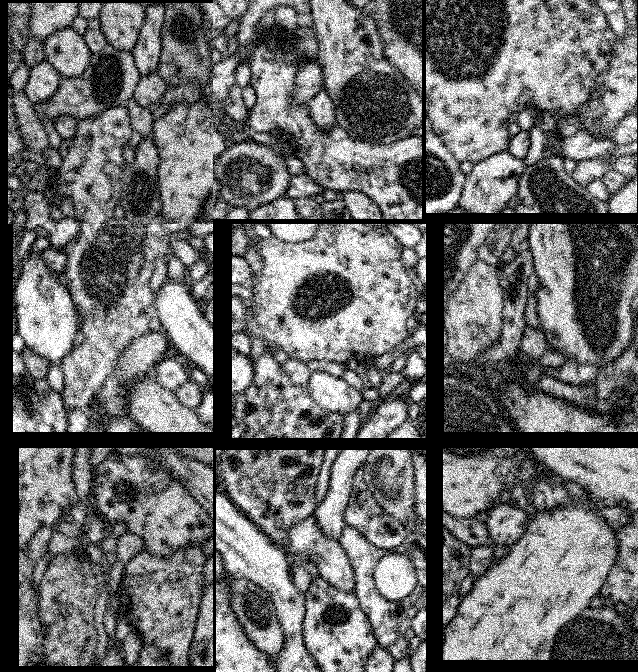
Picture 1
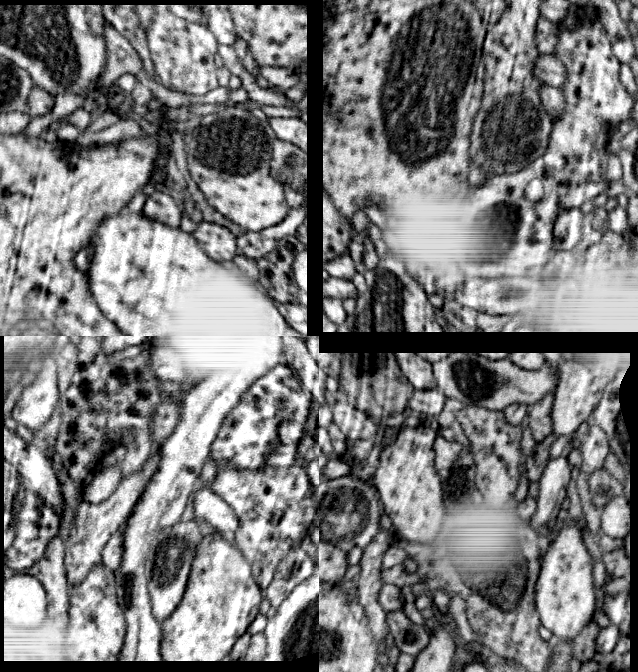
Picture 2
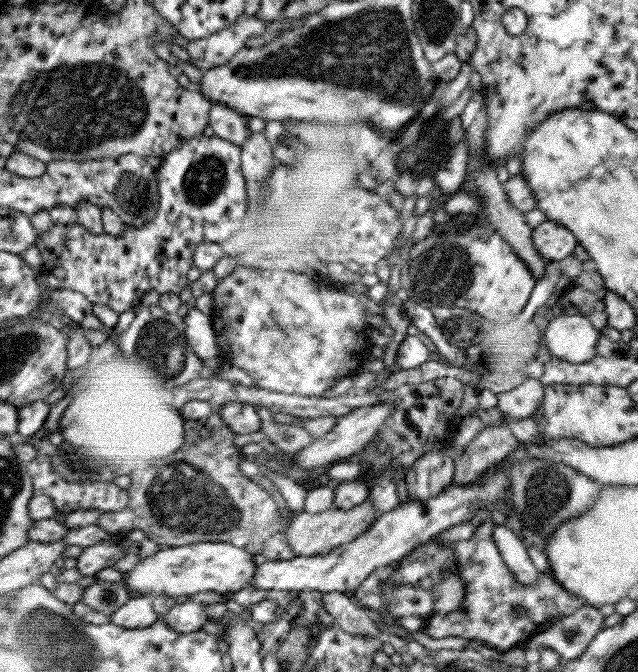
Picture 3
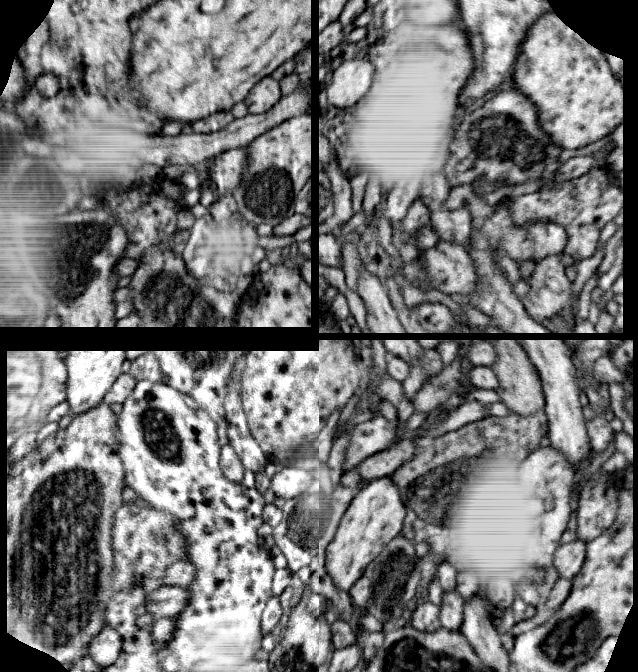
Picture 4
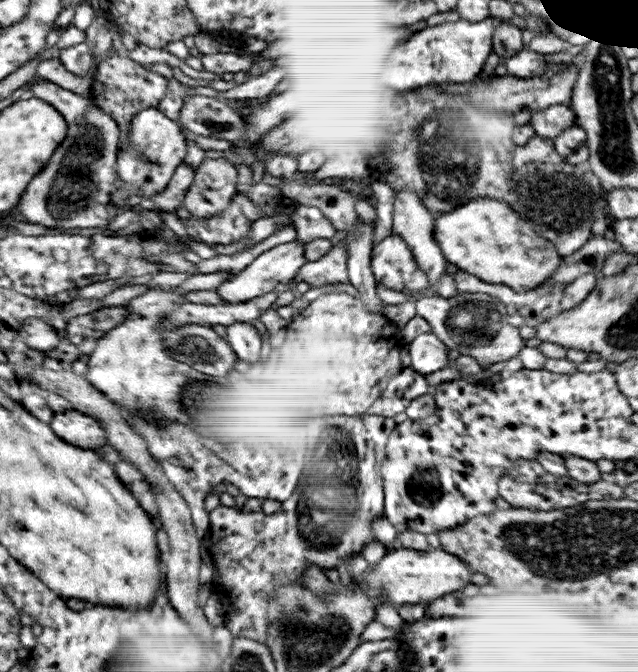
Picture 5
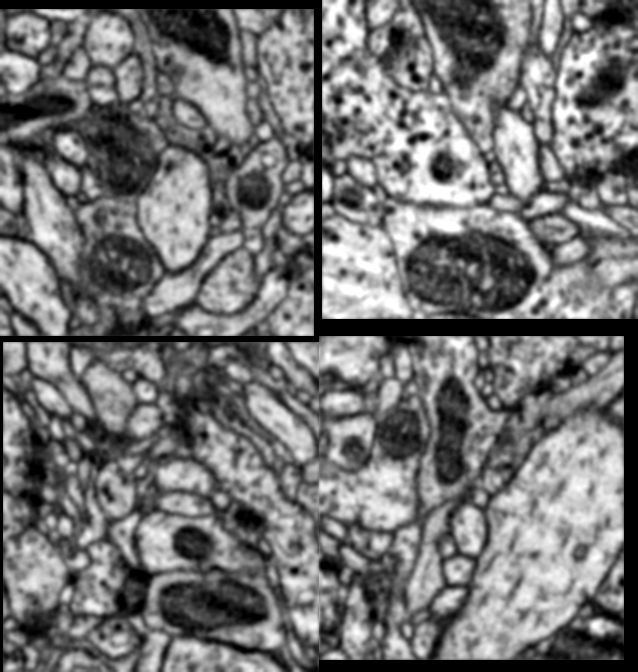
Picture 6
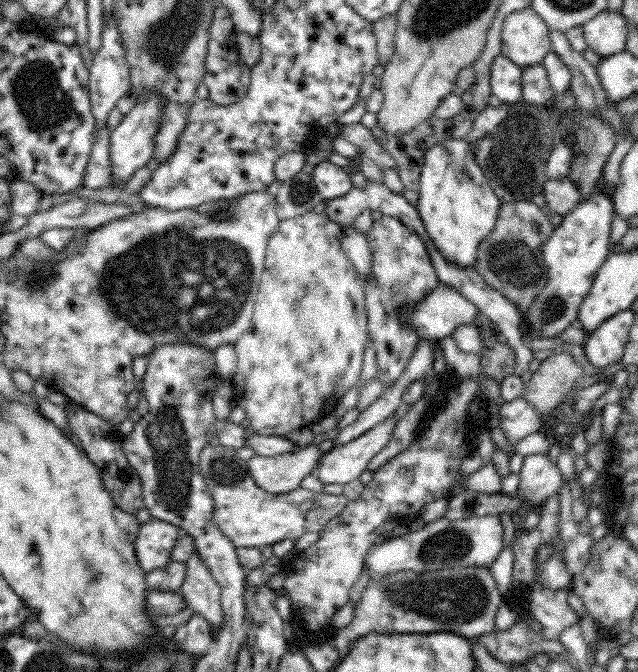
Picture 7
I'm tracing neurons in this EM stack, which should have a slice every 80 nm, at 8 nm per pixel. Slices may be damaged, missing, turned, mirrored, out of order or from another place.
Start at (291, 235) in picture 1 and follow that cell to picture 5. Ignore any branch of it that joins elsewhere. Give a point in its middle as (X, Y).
(427, 356)

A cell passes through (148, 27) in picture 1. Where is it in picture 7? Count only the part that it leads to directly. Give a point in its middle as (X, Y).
(506, 84)

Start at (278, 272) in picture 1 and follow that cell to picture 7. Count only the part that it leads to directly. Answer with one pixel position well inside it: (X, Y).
(307, 325)

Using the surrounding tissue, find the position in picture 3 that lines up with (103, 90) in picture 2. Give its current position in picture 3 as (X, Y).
(421, 140)

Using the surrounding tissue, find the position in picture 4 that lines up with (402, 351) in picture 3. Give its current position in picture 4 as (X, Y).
(327, 264)

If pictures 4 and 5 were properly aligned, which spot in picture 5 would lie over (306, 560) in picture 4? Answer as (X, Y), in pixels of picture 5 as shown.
(518, 328)

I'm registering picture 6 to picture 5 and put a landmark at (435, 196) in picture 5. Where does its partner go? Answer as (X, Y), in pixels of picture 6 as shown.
(153, 270)

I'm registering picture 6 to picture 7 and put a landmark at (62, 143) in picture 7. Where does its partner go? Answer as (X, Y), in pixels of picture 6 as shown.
(578, 133)

